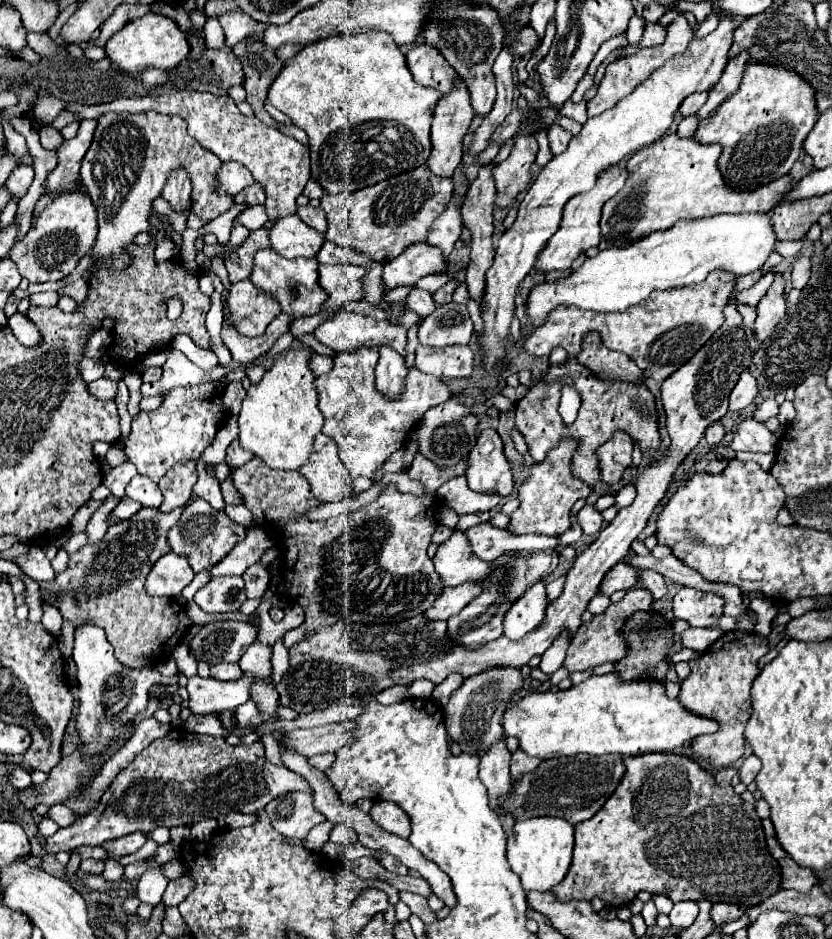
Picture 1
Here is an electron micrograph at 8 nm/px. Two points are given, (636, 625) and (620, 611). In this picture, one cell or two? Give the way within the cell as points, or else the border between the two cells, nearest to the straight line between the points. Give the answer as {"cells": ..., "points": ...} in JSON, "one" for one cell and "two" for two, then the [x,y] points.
{"cells":"two","points":[[619,661],[628,652],[628,644],[624,641],[624,637],[621,636],[625,620],[628,620],[629,616],[634,615],[635,612],[652,610]]}

